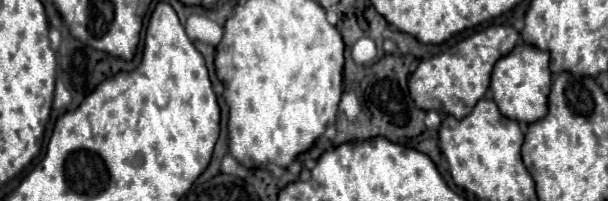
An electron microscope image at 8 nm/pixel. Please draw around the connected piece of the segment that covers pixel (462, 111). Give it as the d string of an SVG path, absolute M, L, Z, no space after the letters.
M490 25L474 35L452 45L448 51L434 55L430 59L420 59L416 71L410 75L410 97L424 111L440 111L454 115L456 119L466 117L476 101L486 95L490 85L490 73L494 63L510 53L518 43L518 33L510 25Z

